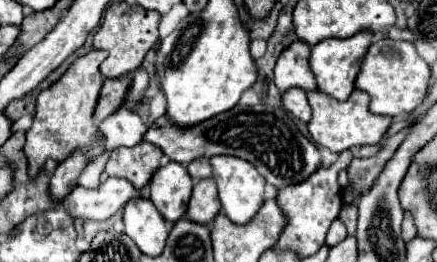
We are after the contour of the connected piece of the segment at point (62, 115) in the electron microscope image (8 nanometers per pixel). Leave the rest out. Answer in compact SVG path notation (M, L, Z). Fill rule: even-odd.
M91 50L89 54L79 56L57 82L53 82L47 90L43 90L37 96L37 112L35 112L31 128L27 130L27 142L25 142L25 156L29 160L29 168L33 176L39 168L43 168L43 164L49 158L61 162L73 150L83 148L89 154L89 160L93 160L105 150L101 132L93 124L95 100L103 84L103 78L99 72L99 64L103 62L103 58L107 58L105 50Z

